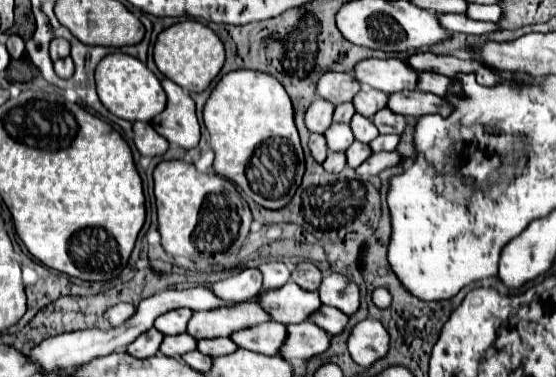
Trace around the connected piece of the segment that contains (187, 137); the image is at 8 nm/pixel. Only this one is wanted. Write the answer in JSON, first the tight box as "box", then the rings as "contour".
{"box":[150,79,200,149],"contour":[[[162,79],[162,87],[168,103],[166,109],[150,121],[150,125],[168,143],[174,143],[182,149],[196,147],[200,141],[200,125],[192,97],[170,79]]]}

